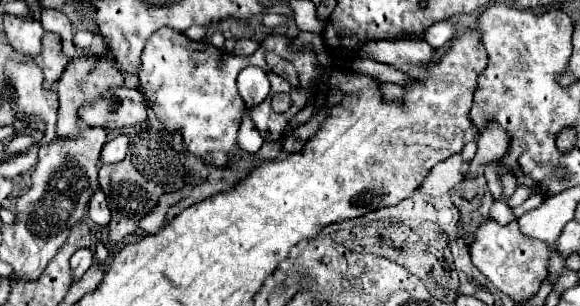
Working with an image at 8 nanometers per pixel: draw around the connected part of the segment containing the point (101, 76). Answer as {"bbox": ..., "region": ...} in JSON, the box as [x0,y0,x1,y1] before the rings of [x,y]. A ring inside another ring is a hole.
{"bbox":[58,48,124,140],"region":[[[106,48],[102,56],[76,56],[68,60],[66,70],[62,72],[58,80],[58,98],[60,98],[60,108],[58,108],[58,138],[60,140],[74,140],[80,132],[80,118],[78,118],[78,108],[82,104],[96,104],[102,100],[104,92],[110,92],[114,88],[124,86],[124,74],[118,68],[118,62],[114,60],[112,52]]]}

